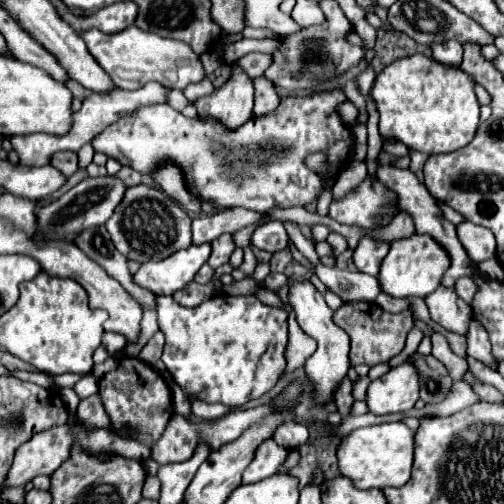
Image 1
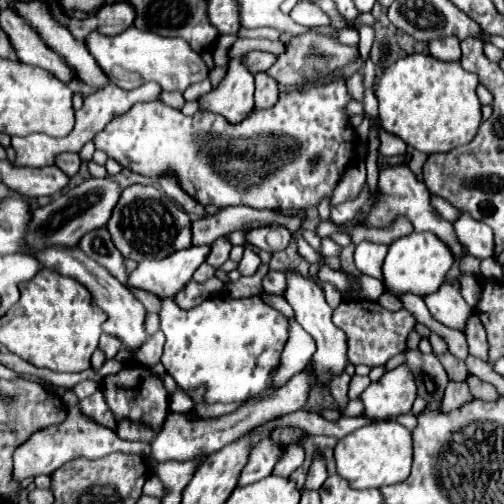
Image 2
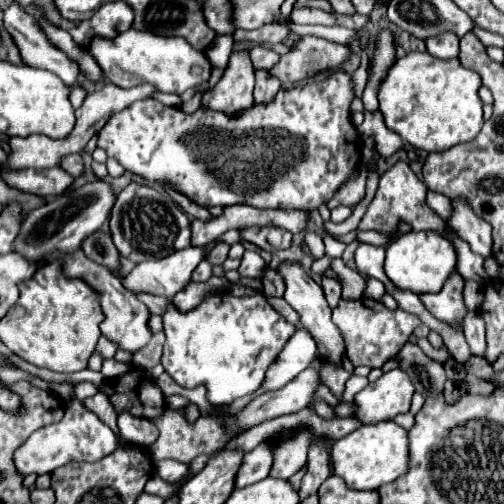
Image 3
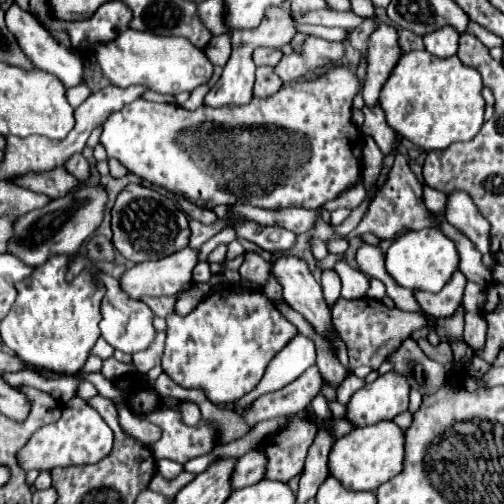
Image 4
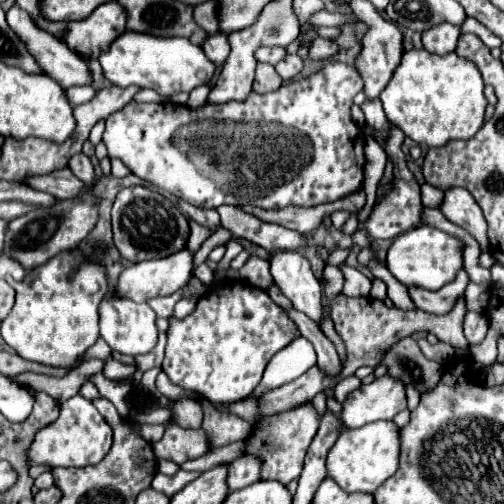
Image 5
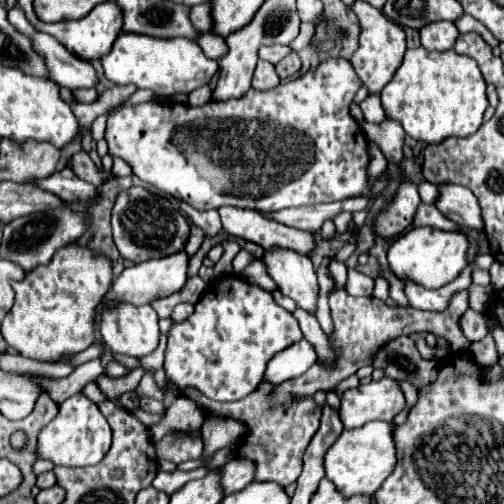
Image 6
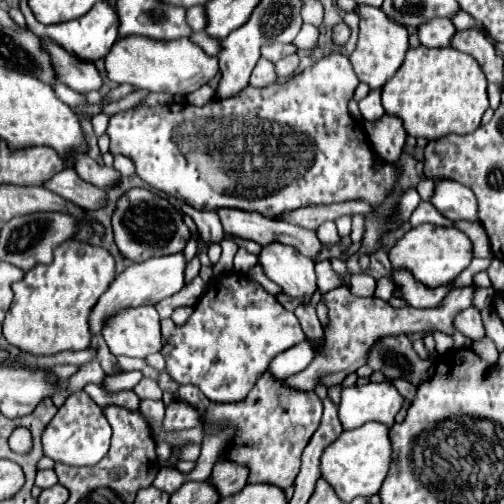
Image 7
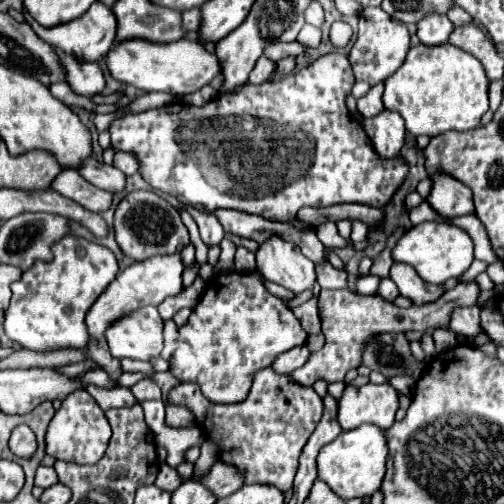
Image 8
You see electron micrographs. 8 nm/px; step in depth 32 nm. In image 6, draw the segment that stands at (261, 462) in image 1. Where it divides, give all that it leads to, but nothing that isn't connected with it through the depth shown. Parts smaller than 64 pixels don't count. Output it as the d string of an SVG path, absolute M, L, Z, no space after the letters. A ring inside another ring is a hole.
M230 460L216 470L220 472L220 486L224 490L224 496L240 492L254 478L254 464L248 460Z

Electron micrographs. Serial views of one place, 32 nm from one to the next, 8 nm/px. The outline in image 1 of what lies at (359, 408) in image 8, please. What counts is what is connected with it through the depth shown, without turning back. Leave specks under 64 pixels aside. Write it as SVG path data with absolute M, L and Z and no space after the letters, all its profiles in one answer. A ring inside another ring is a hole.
M400 364L368 386L368 412L376 416L408 412L418 400L418 390L420 386L416 370L410 364Z

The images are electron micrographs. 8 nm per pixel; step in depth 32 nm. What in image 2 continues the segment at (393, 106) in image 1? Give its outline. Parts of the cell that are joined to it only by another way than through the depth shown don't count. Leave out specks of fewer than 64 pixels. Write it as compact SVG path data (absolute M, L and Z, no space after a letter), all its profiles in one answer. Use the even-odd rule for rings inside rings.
M408 54L384 68L384 74L378 78L376 98L380 102L382 126L426 154L448 152L468 144L482 124L480 100L476 96L478 84L478 76L460 68L460 62L442 62L430 54Z

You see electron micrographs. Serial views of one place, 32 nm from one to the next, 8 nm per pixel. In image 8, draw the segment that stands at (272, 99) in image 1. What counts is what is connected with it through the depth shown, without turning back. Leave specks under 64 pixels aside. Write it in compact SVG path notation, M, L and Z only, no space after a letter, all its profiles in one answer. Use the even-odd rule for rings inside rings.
M260 56L260 60L256 62L254 70L250 72L250 82L252 84L264 84L266 80L270 80L274 68L276 68L276 64L272 60L268 60L266 56Z

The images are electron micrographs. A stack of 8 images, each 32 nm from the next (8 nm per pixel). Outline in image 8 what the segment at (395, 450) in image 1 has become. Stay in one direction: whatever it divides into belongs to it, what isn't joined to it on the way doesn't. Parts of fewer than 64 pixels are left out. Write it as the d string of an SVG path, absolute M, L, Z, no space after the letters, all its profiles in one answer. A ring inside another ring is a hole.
M364 424L360 428L342 432L336 440L332 440L320 450L320 456L316 458L318 478L324 480L342 498L366 496L372 494L376 488L380 488L380 482L386 472L386 456L388 448L384 430L372 424Z

